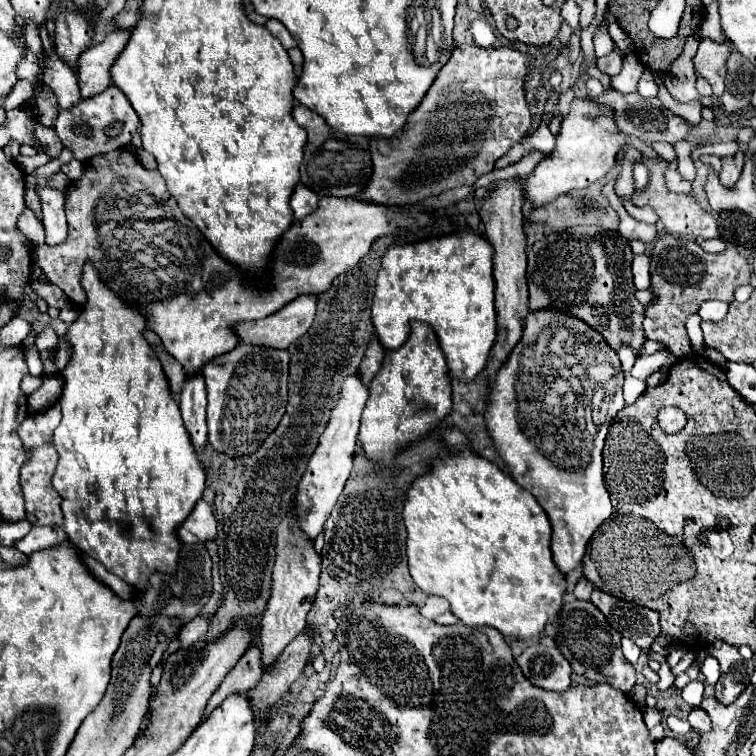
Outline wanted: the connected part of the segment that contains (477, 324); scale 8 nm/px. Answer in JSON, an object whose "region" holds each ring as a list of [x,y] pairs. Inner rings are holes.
{"region":[[[462,232],[386,250],[372,300],[374,334],[386,350],[396,350],[408,340],[412,320],[434,328],[450,376],[460,382],[476,378],[496,340],[492,246],[486,238]]]}

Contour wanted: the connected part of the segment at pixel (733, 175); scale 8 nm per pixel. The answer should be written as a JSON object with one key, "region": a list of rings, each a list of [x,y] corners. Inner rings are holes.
{"region":[[[738,152],[732,158],[722,158],[722,172],[720,172],[720,182],[724,186],[732,186],[738,182],[744,166],[744,154]]]}

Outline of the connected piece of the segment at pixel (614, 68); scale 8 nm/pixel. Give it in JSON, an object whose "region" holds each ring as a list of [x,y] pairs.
{"region":[[[612,52],[608,56],[602,56],[598,58],[598,68],[608,74],[608,76],[614,76],[622,70],[622,54],[620,52]]]}

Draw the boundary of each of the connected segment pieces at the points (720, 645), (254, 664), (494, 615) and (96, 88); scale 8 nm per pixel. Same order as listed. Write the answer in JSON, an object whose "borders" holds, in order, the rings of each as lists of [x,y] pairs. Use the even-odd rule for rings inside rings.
{"borders":[[[[716,640],[712,644],[710,654],[720,662],[720,672],[722,672],[716,684],[716,700],[720,704],[732,704],[750,684],[754,664],[752,660],[742,660],[738,648],[722,640]]],[[[252,646],[246,650],[246,654],[238,660],[238,664],[228,672],[228,676],[222,680],[222,684],[218,686],[218,690],[212,694],[212,698],[208,700],[206,706],[206,716],[220,706],[220,702],[234,692],[248,692],[252,686],[256,686],[256,682],[260,682],[262,678],[262,662],[260,662],[260,648]]],[[[452,428],[444,434],[450,448],[458,450],[444,460],[436,460],[432,470],[418,478],[406,494],[404,524],[408,530],[406,556],[414,582],[426,592],[450,602],[452,614],[466,626],[490,626],[504,638],[536,638],[544,632],[550,616],[556,616],[566,592],[566,576],[552,560],[552,528],[544,508],[492,462],[468,452],[468,440]]],[[[114,30],[102,42],[84,52],[78,66],[78,84],[82,98],[96,96],[112,84],[110,68],[122,54],[126,42],[130,40],[130,34],[132,30]]]]}

